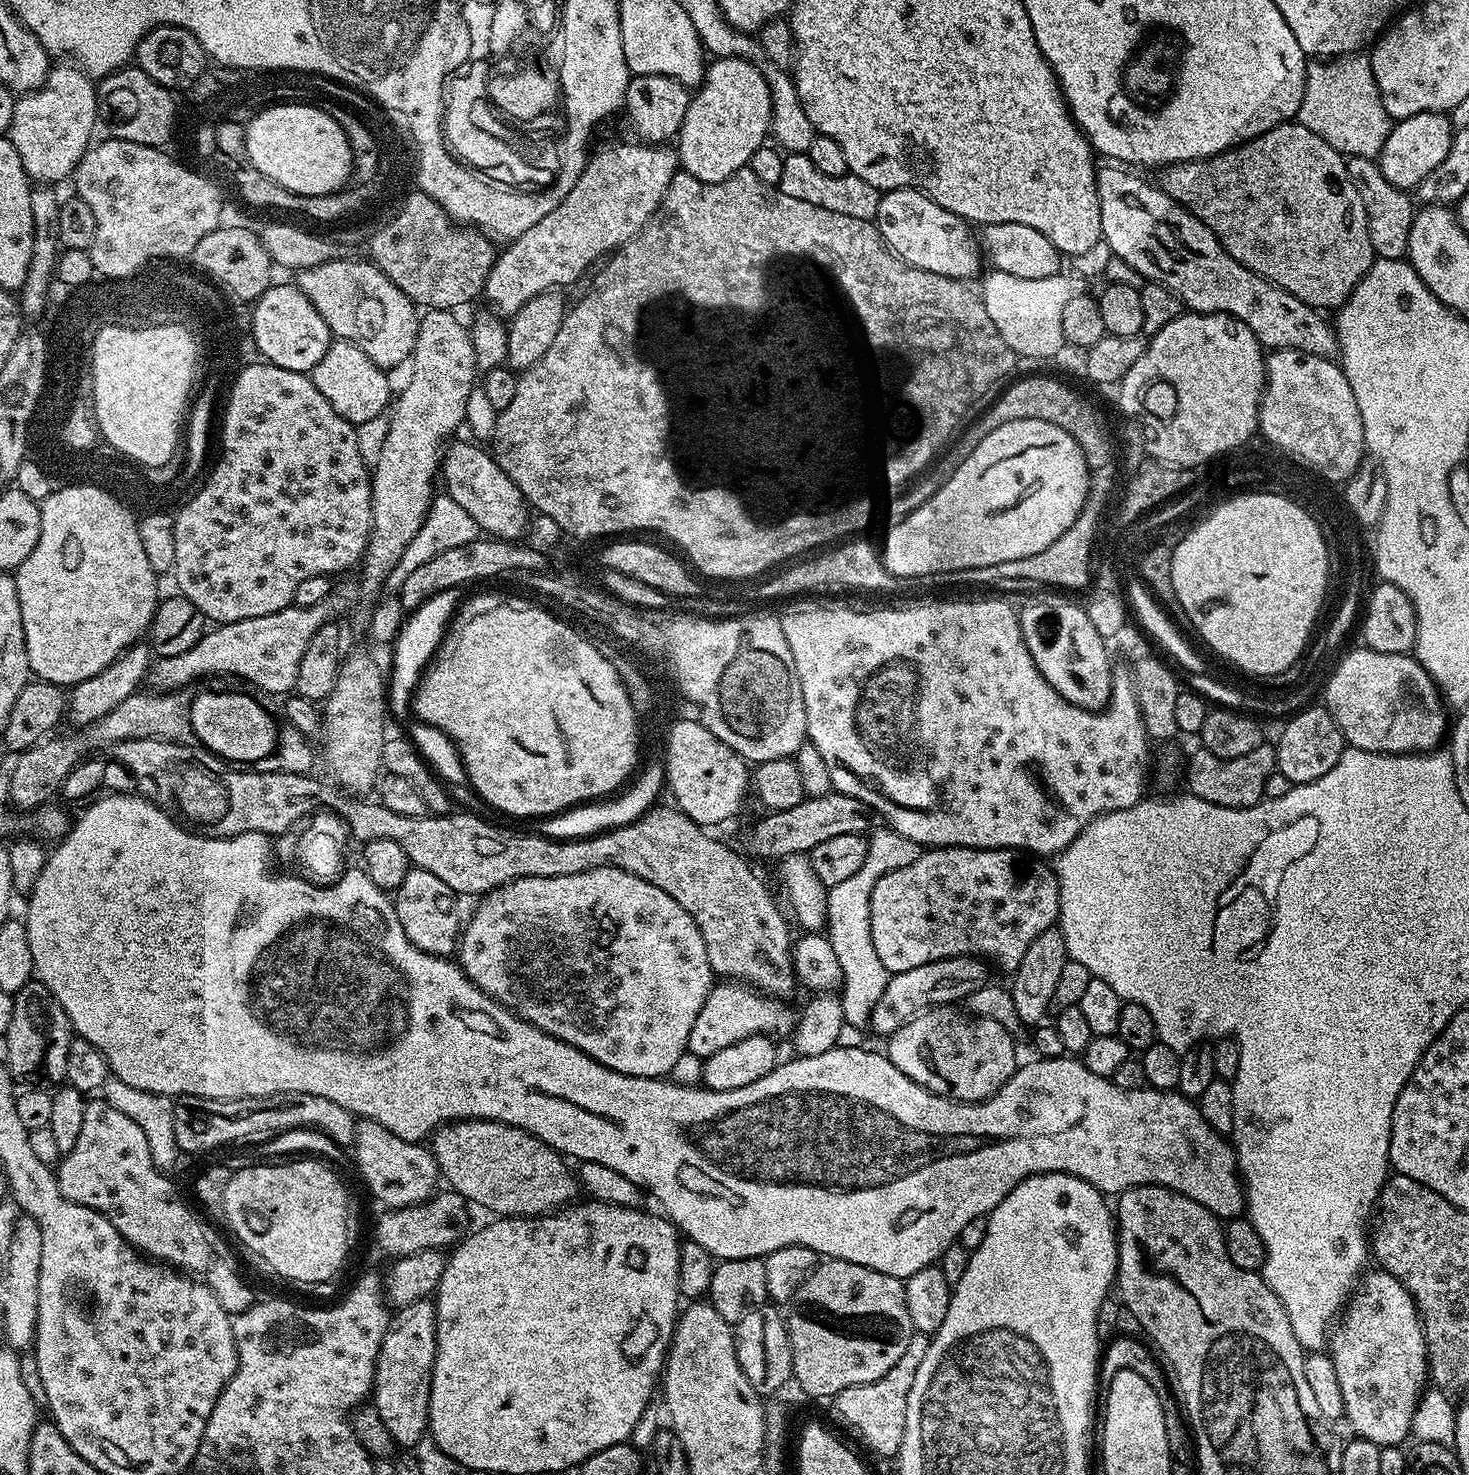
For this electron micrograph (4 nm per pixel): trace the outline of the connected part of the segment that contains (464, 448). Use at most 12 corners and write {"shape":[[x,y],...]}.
{"shape":[[449,443],[446,495],[481,533],[519,541],[529,505],[479,443]]}

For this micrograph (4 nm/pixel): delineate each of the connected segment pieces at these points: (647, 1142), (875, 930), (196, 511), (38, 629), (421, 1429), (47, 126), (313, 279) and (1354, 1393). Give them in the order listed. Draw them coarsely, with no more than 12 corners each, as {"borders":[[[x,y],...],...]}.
{"borders":[[[102,796],[32,967],[150,1094],[526,1130],[717,1261],[905,1281],[1026,1178],[1174,1190],[1179,1091],[837,1046],[618,1074],[385,889]],[[928,848],[878,878],[889,974],[955,956],[1012,974],[1059,918],[1055,867]],[[251,368],[174,577],[216,624],[359,565],[356,429]],[[57,487],[14,575],[46,684],[152,626],[158,574],[124,505]],[[436,1306],[391,1313],[370,1403],[393,1445],[428,1429]],[[72,62],[13,103],[29,181],[56,186],[93,143],[93,77]],[[341,258],[294,283],[333,337],[393,370],[418,308],[382,270]],[[1365,1271],[1327,1337],[1346,1424],[1395,1448],[1430,1380],[1407,1286]]]}

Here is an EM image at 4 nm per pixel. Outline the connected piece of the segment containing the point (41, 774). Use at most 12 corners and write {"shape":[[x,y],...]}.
{"shape":[[235,678],[138,690],[98,722],[15,757],[11,803],[59,793],[89,753],[157,736],[202,747],[200,697],[243,696]]}

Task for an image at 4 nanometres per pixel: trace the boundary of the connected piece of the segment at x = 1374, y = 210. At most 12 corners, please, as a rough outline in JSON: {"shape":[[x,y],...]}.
{"shape":[[1369,156],[1347,159],[1373,253],[1407,255],[1416,208]]}

